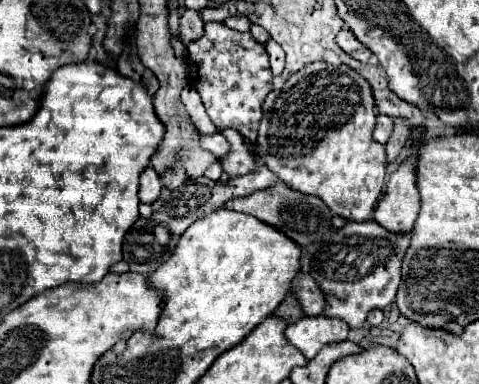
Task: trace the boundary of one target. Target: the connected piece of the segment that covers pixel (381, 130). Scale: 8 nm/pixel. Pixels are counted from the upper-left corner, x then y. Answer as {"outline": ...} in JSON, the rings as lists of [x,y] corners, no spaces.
{"outline":[[[378,114],[376,116],[376,128],[374,128],[374,140],[380,142],[380,144],[386,144],[386,140],[390,138],[392,134],[392,128],[394,128],[394,120],[384,116],[384,114]]]}

